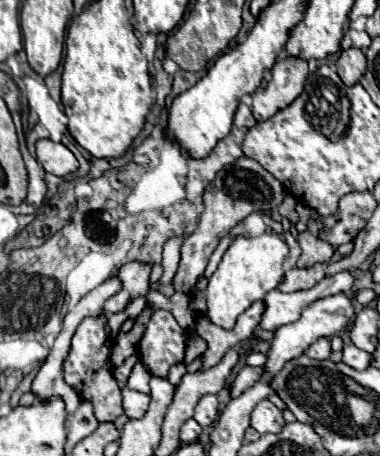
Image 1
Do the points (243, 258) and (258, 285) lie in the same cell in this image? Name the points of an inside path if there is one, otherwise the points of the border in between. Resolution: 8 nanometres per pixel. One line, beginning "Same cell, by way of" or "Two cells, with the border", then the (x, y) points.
Same cell, by way of (254, 268)

